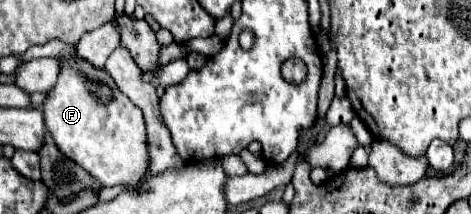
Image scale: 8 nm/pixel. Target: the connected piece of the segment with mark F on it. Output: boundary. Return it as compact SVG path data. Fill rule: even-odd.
M77 55L61 57L59 59L59 79L55 87L47 91L41 111L45 117L45 127L53 135L61 153L65 153L85 171L89 171L103 187L129 185L131 189L135 189L141 185L141 179L149 171L143 115L129 99L125 99L125 95L121 95L119 87L113 83L113 79L109 79L109 73L105 69L99 69L91 65L87 59L81 59Z

